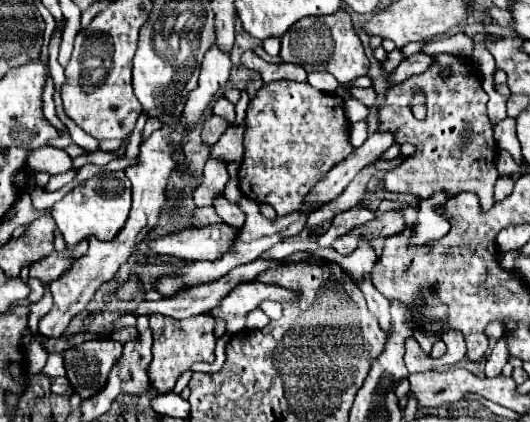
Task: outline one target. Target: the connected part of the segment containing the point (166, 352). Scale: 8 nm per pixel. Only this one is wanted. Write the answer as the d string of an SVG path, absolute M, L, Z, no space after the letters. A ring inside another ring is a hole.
M162 314L150 316L150 330L154 334L154 346L152 346L152 364L148 368L148 376L152 380L152 386L158 392L170 392L178 380L178 376L188 370L196 362L214 362L214 318L210 314L198 314L190 316L188 320L170 320Z

